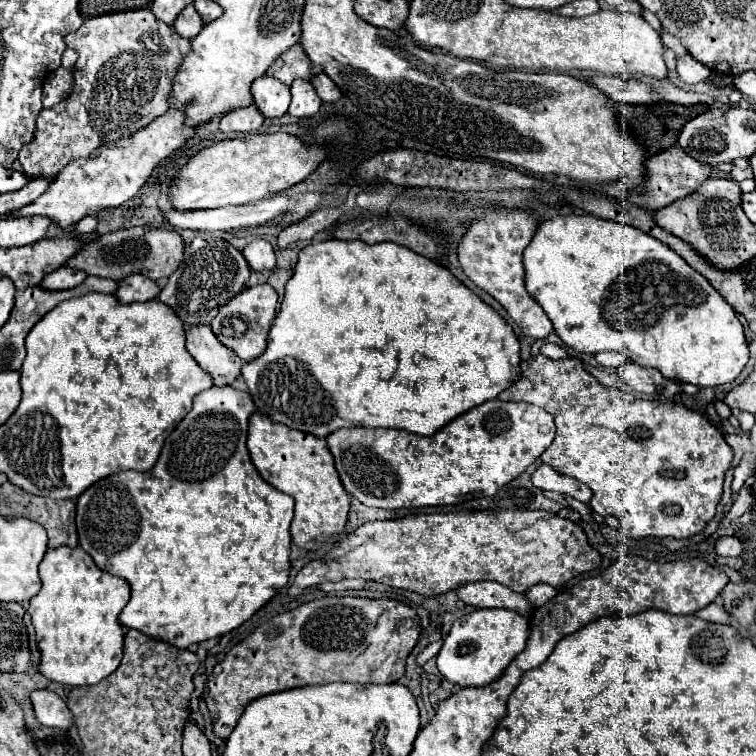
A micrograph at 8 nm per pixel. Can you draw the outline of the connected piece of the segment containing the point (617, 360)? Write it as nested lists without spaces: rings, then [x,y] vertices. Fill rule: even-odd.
[[[599,352],[595,360],[605,368],[619,368],[619,364],[627,362],[627,358],[621,352]]]

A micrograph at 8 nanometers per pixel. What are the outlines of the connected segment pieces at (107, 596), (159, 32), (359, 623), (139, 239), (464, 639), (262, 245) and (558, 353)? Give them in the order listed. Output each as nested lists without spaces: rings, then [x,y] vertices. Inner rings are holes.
[[[79,546],[47,550],[39,564],[39,576],[43,588],[31,598],[29,614],[41,650],[41,674],[65,686],[97,684],[121,662],[125,632],[119,624],[119,612],[131,596],[129,584],[121,576],[99,570]]]
[[[149,8],[91,16],[79,30],[65,38],[65,44],[79,54],[73,66],[75,88],[67,100],[53,108],[41,110],[35,138],[19,152],[19,162],[27,176],[43,176],[53,180],[71,160],[87,158],[97,146],[131,136],[135,130],[147,126],[153,118],[165,114],[171,104],[171,80],[175,78],[183,56],[191,52],[191,42],[179,38],[171,26],[159,22]]]
[[[327,596],[323,600],[305,602],[291,612],[273,616],[269,622],[261,624],[253,634],[227,652],[221,669],[210,674],[207,681],[205,702],[213,716],[213,730],[219,738],[227,736],[237,726],[245,706],[265,694],[301,688],[311,684],[329,684],[329,682],[359,682],[359,684],[391,684],[405,674],[405,660],[415,648],[421,634],[419,617],[416,611],[389,598],[362,598],[353,596]]]
[[[127,228],[91,240],[87,246],[83,246],[83,250],[77,256],[73,256],[67,262],[67,266],[111,280],[123,280],[131,274],[143,274],[151,280],[159,280],[159,278],[169,278],[171,272],[175,272],[175,268],[183,260],[183,248],[185,248],[183,238],[175,230]]]
[[[479,608],[457,618],[437,654],[441,674],[459,686],[485,686],[497,680],[507,664],[525,648],[529,618],[507,608]]]
[[[257,240],[257,242],[251,242],[249,246],[245,246],[243,256],[247,258],[251,270],[255,270],[255,272],[269,272],[275,268],[273,246],[265,240]]]
[[[545,344],[545,346],[541,348],[541,354],[545,354],[547,358],[553,358],[553,360],[569,358],[569,354],[567,354],[561,346],[557,346],[557,344]]]

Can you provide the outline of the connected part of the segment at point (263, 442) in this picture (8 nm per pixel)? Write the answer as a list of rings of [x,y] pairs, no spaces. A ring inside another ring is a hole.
[[[255,412],[249,418],[247,448],[261,478],[279,492],[295,498],[291,540],[299,550],[317,552],[329,538],[345,530],[351,496],[347,496],[347,490],[339,484],[339,474],[335,472],[333,456],[325,444],[325,438],[287,428],[285,424],[273,422],[269,416]]]

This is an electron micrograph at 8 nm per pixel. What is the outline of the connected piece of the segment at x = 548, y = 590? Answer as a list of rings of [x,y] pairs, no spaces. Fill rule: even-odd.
[[[541,582],[541,584],[531,586],[531,588],[525,592],[525,598],[527,598],[533,606],[539,606],[539,604],[545,604],[547,600],[551,600],[555,594],[557,594],[557,588],[555,588],[555,586]]]

